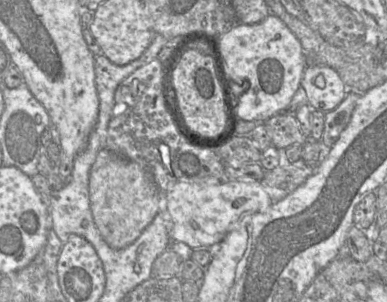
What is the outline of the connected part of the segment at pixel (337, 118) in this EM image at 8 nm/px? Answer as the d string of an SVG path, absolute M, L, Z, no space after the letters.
M348 92L336 108L325 112L321 141L326 146L332 147L341 132L345 129L351 119L359 97L360 95L356 92Z

